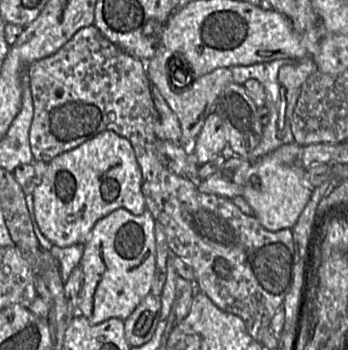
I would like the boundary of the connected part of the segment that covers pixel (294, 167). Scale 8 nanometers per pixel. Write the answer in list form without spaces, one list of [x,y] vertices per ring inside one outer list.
[[[295,142],[284,144],[250,165],[241,196],[269,231],[291,229],[312,195],[314,187],[306,181],[306,168],[300,164],[301,149]]]

